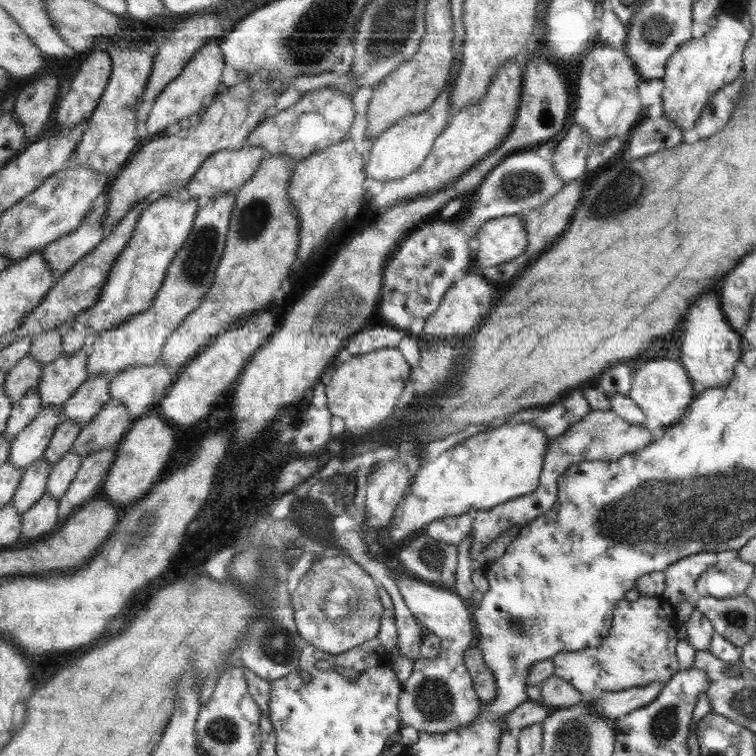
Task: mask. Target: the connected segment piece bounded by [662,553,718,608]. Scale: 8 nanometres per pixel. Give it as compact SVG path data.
M696 553L668 565L662 597L674 608L680 602L693 602L698 596L696 581L708 567L716 564L716 553Z

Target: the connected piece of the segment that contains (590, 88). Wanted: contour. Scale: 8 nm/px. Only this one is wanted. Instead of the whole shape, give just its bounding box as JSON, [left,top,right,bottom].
[574,40,642,144]

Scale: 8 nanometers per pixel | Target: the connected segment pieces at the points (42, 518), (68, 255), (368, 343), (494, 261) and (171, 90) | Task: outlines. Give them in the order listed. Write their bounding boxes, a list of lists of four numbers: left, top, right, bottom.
[[20,492,58,544],[42,193,108,272],[348,320,405,354],[474,217,528,268],[145,39,224,135]]

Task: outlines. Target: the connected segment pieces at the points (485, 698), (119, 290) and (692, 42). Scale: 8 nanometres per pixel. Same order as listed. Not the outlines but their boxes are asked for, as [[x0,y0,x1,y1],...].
[[464,645,498,703],[62,194,200,355],[661,10,751,133]]

